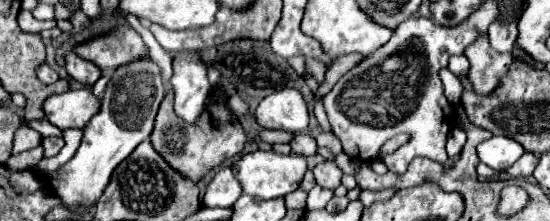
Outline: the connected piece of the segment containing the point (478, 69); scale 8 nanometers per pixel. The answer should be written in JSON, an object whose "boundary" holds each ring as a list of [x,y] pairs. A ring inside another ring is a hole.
{"boundary":[[[482,36],[464,52],[470,60],[470,74],[468,80],[472,90],[480,96],[490,96],[498,86],[502,76],[508,72],[512,64],[512,54],[500,54],[490,48],[488,36]]]}

